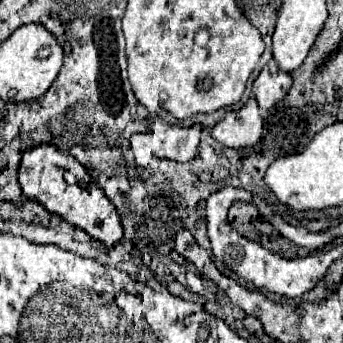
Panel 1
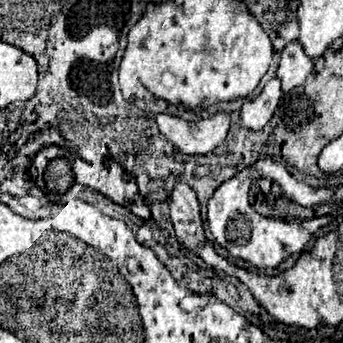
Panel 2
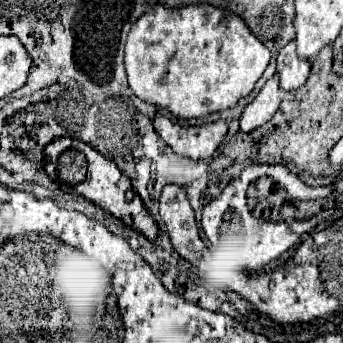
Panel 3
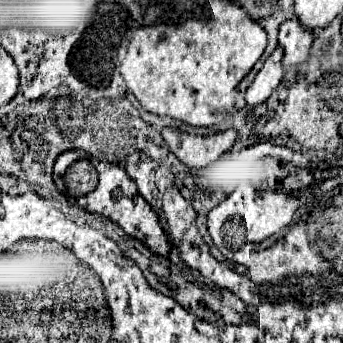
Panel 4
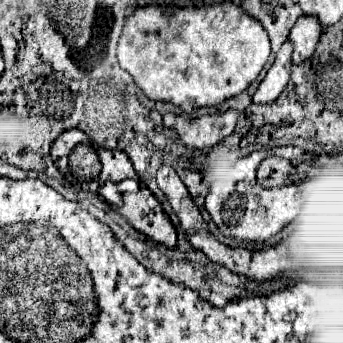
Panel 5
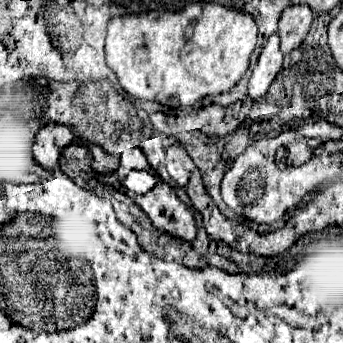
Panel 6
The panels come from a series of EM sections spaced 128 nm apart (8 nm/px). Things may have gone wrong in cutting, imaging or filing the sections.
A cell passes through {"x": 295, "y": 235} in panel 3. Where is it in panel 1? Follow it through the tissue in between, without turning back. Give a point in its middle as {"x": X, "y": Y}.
{"x": 270, "y": 272}

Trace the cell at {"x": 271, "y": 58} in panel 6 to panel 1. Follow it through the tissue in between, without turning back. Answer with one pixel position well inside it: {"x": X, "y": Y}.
{"x": 239, "y": 129}

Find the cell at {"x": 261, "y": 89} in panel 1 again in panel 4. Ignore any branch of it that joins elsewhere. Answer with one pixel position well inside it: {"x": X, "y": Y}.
{"x": 298, "y": 44}

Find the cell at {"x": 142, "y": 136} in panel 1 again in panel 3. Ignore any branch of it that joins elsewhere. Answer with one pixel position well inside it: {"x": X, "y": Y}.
{"x": 195, "y": 143}

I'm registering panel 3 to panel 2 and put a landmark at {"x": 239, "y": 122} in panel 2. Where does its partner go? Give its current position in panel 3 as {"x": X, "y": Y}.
{"x": 232, "y": 133}

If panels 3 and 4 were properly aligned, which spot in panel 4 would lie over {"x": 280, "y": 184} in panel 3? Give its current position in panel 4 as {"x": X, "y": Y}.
{"x": 277, "y": 172}

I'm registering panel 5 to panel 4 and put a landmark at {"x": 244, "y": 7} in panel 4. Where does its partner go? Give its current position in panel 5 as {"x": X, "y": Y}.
{"x": 247, "y": 19}

